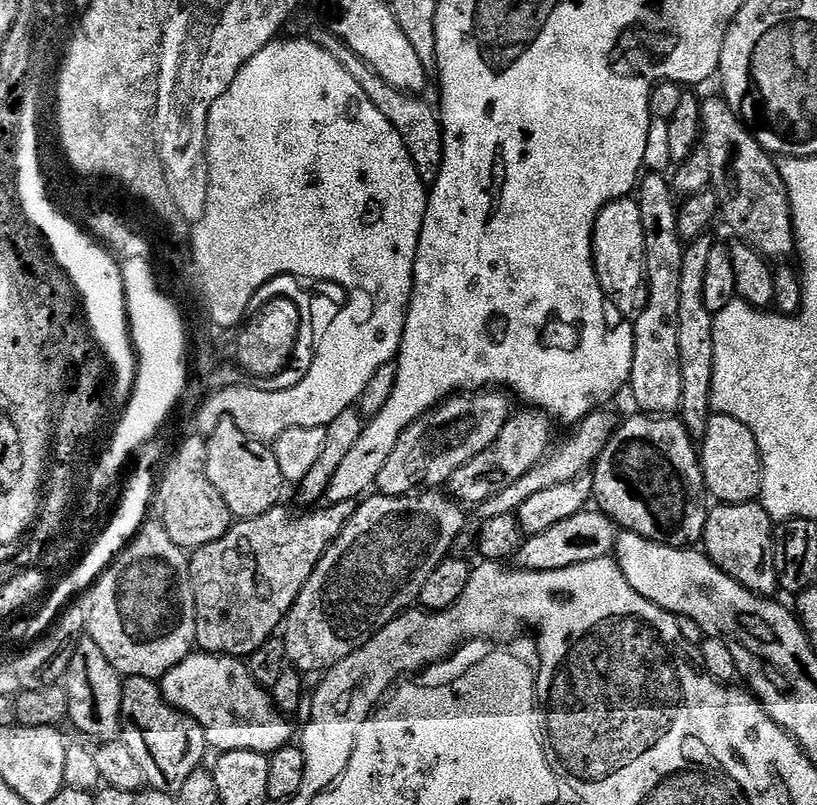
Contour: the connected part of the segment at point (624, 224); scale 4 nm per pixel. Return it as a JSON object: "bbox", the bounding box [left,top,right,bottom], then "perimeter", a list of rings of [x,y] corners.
{"bbox":[592,198,648,318],"perimeter":[[[625,198],[608,204],[598,214],[592,235],[592,260],[596,264],[598,282],[605,297],[628,318],[635,318],[646,306],[648,289],[644,275],[646,238],[642,230],[640,205],[635,199]]]}

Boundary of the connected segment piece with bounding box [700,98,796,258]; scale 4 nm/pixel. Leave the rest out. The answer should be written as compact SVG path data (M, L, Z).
M717 98L703 101L700 105L700 122L702 146L710 154L712 188L720 200L722 220L732 227L736 238L755 248L765 258L793 255L796 252L796 227L792 221L792 203L786 182L782 182L779 163L758 143L751 128L740 119L740 113L735 112L727 100Z

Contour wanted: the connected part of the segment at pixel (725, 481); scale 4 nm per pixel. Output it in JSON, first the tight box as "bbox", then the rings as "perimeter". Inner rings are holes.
{"bbox":[698,414,764,504],"perimeter":[[[713,414],[708,420],[706,434],[698,448],[700,465],[704,471],[704,486],[709,497],[721,504],[750,504],[760,495],[760,477],[764,475],[764,467],[760,461],[758,442],[754,442],[754,434],[738,422],[738,418]]]}

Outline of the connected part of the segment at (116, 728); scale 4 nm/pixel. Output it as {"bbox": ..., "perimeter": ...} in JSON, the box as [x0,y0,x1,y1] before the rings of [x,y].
{"bbox":[62,634,122,742],"perimeter":[[[87,634],[76,641],[68,675],[62,681],[62,687],[68,693],[67,719],[80,732],[93,736],[96,742],[112,742],[121,735],[120,711],[122,710],[122,677],[110,666],[106,654],[98,650],[98,646]]]}

